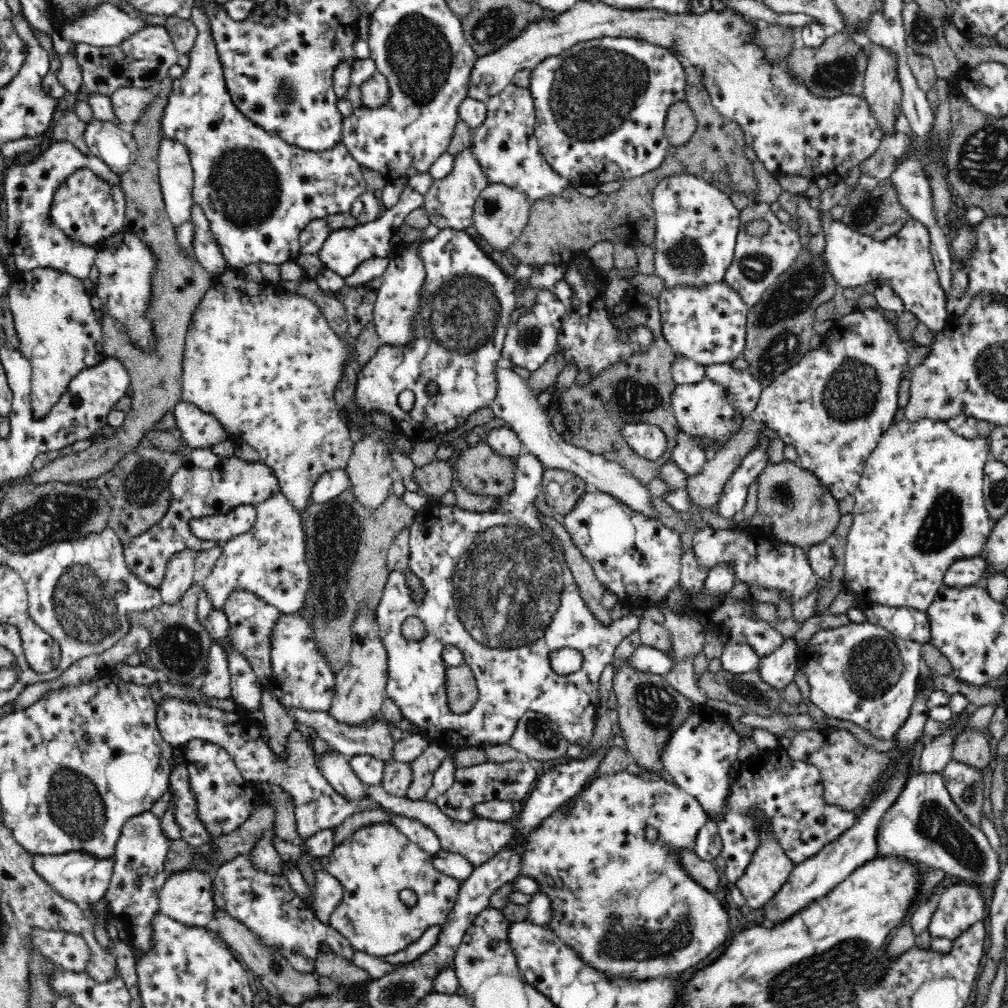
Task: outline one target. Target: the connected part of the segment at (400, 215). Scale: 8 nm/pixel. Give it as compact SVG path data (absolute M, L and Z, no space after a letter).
M410 186L406 187L400 193L398 202L390 208L385 208L375 220L361 224L356 228L342 228L332 232L318 252L318 257L325 267L344 278L354 274L356 269L366 260L370 260L371 257L387 257L393 253L396 242L395 234L399 226L405 224L405 218L412 210L423 206L423 200L424 197L421 192Z

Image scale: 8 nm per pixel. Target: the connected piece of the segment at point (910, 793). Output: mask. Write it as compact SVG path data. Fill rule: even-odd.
M941 774L917 775L906 780L900 792L898 792L898 796L894 798L894 802L884 810L882 818L878 820L875 840L876 854L882 857L893 856L897 860L902 857L913 858L927 868L934 869L934 871L940 870L946 876L960 878L964 884L972 884L975 887L979 884L986 884L986 886L995 888L994 886L999 881L1002 866L1000 866L998 853L979 825L970 820L961 811L961 808L953 802L952 795Z

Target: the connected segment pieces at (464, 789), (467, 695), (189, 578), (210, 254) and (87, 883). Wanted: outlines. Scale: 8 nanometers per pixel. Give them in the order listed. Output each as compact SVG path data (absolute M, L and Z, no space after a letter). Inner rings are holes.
M508 760L502 763L490 761L477 766L457 768L453 786L444 790L442 794L436 794L431 800L448 816L468 822L471 819L470 808L474 804L491 800L523 800L526 794L530 792L530 786L537 781L539 776L536 768L528 760Z
M468 666L448 667L447 693L452 712L461 714L473 708L477 702L478 691Z
M182 551L171 560L166 576L158 586L164 604L175 605L186 594L193 582L194 560L192 551Z
M193 205L191 208L191 220L193 232L191 237L191 247L196 260L202 264L202 267L211 275L220 273L222 269L227 268L227 264L213 240L209 230L209 223L206 215L200 206Z
M74 850L56 855L38 855L34 857L35 869L62 894L75 900L95 922L96 936L102 946L108 946L110 941L108 941L108 937L106 937L106 933L104 933L103 921L98 917L94 917L94 915L86 909L86 900L96 900L96 898L100 898L106 888L108 888L116 864L117 858L115 854L116 850L114 853L106 856L92 855L92 853L88 851Z

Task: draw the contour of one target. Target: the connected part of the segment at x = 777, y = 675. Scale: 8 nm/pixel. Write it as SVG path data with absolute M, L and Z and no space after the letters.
M790 637L782 648L759 663L758 669L764 680L771 682L778 688L782 688L784 684L793 680L794 672L800 660L800 651L801 648Z

